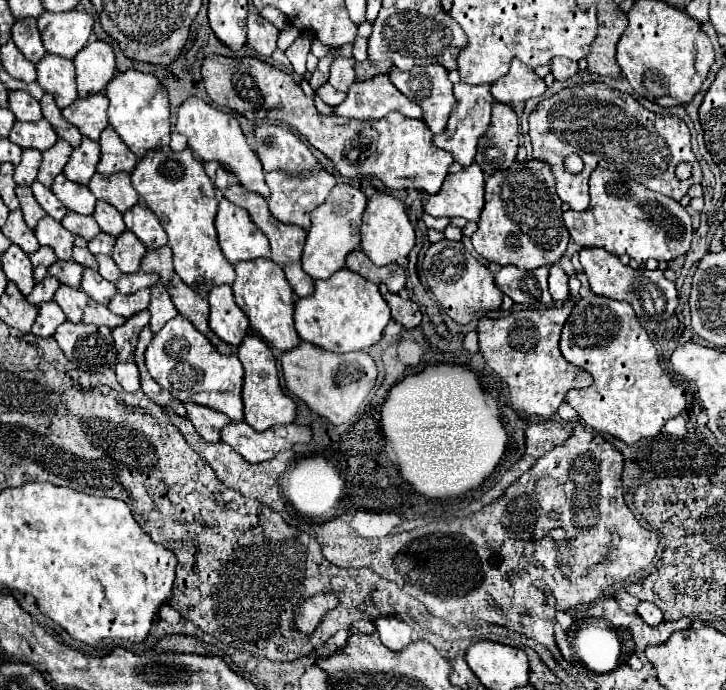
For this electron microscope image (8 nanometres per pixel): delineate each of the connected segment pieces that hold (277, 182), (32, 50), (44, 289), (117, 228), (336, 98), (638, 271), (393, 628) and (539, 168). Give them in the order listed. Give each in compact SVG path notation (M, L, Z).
M316 168L312 172L300 172L300 174L286 174L282 170L274 170L266 174L266 184L270 188L268 206L272 216L276 216L284 224L294 224L304 230L310 228L310 212L320 206L332 192L332 188L338 184L338 178L330 174L326 168Z
M20 18L12 26L12 40L20 48L20 52L32 60L34 64L46 54L46 48L42 46L42 38L38 32L36 18Z
M46 276L42 282L36 282L36 284L34 284L34 290L26 296L26 300L28 300L30 304L48 302L48 300L52 300L52 296L54 296L54 292L56 292L58 286L60 286L58 280L54 280L52 276Z
M104 200L96 202L96 210L94 210L92 216L98 222L100 230L106 232L106 234L110 234L110 236L114 236L114 238L120 236L126 230L122 214L114 206L110 206L108 202L104 202Z
M328 82L322 84L322 86L316 90L316 94L318 94L326 104L330 104L330 106L338 106L338 104L346 98L344 92L338 92L338 90L332 88Z
M582 248L580 250L580 264L584 268L584 274L588 276L590 290L598 296L606 296L612 300L624 300L628 302L636 316L648 316L654 320L666 320L674 314L678 306L678 294L674 288L674 282L666 280L662 276L662 270L648 270L648 268L632 268L624 266L616 254L604 252L604 248Z
M384 616L384 618L378 618L376 622L376 630L380 634L380 640L386 648L394 650L394 652L400 652L404 650L410 642L412 642L412 628L400 620L400 618L394 618L394 616Z
M516 160L508 170L498 170L486 180L486 204L478 220L478 230L472 234L474 250L500 266L514 264L534 270L552 266L568 246L568 230L562 220L562 200L556 194L552 166L544 160Z

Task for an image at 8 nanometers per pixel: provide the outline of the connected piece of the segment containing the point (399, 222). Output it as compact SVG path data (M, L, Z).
M374 190L374 194L366 202L366 210L362 216L362 226L360 226L360 236L362 236L360 248L366 252L366 256L376 266L386 266L390 262L396 262L398 258L406 258L416 242L414 228L408 220L408 214L406 214L406 206L398 198L388 196L380 190Z

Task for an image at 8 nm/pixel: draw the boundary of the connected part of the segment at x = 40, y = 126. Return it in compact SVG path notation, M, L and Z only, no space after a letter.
M44 118L38 122L16 122L8 138L22 148L36 148L40 152L48 150L58 140L50 122Z

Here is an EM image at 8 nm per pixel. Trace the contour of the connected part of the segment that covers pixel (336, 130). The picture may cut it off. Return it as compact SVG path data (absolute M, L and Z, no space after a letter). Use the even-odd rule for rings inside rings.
M208 54L202 62L202 82L208 96L222 108L230 108L250 120L272 118L296 128L306 140L326 154L336 170L348 178L376 176L388 188L414 188L434 194L440 190L448 168L454 164L450 152L436 148L432 130L424 120L412 120L400 112L390 112L380 120L350 120L322 116L314 100L306 98L296 80L254 56L218 56Z

